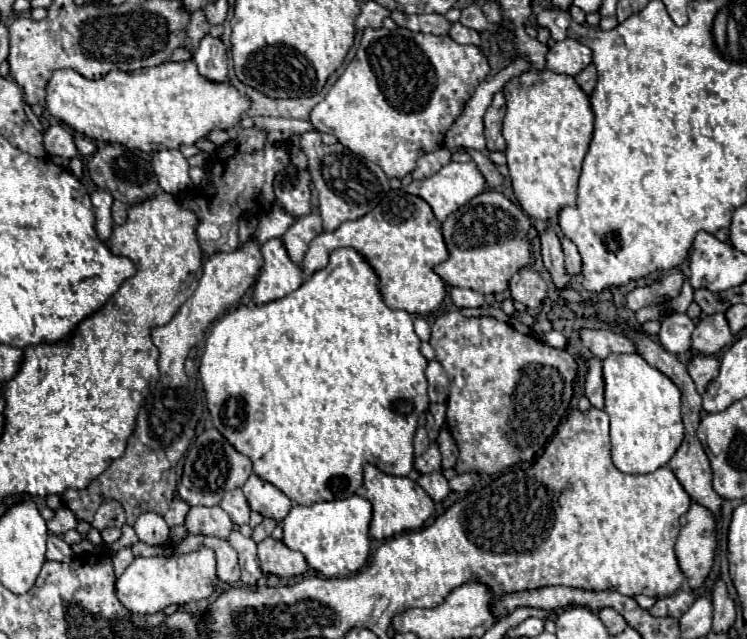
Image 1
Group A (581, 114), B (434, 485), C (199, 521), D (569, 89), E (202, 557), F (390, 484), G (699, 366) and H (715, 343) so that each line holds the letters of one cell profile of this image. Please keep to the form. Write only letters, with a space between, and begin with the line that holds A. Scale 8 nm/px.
A D
B
C
E
F
G
H

